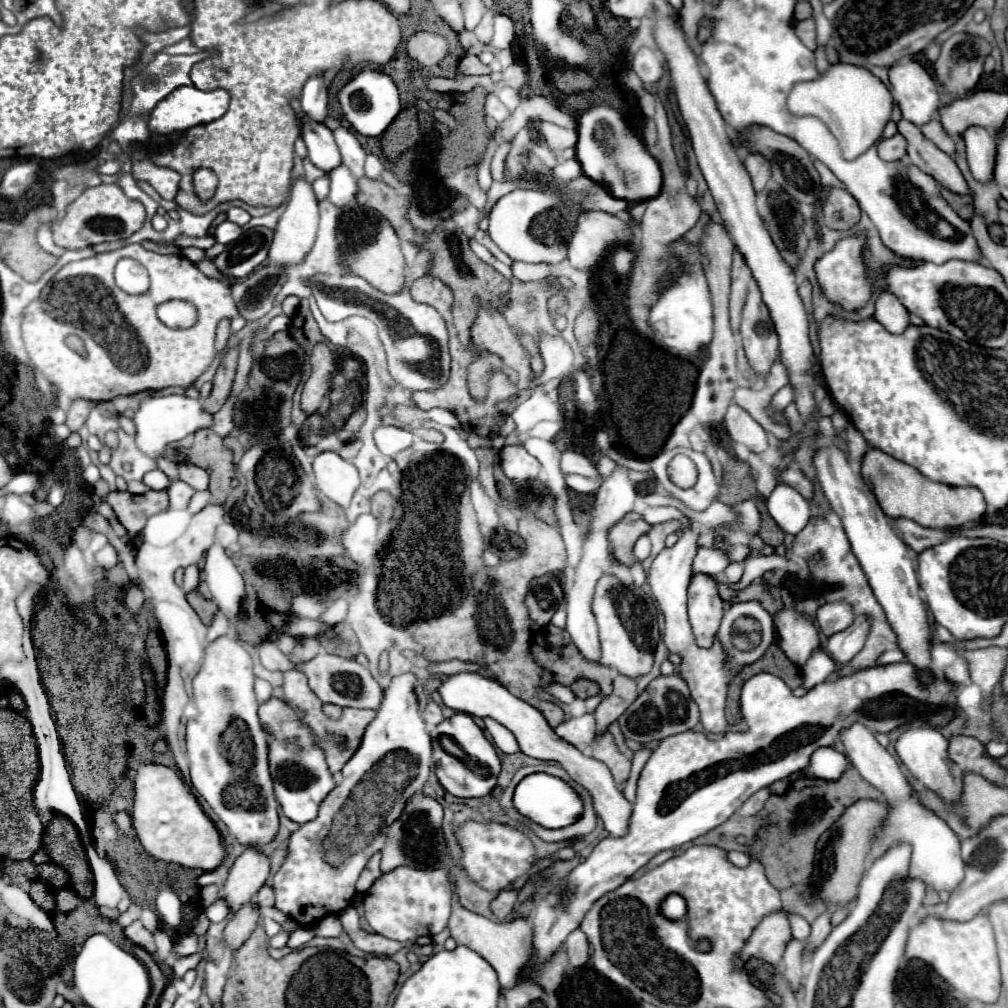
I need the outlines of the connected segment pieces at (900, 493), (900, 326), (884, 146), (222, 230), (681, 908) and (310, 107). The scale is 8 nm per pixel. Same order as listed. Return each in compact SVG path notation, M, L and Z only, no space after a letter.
M868 449L862 459L862 475L870 477L872 493L876 495L882 511L890 519L912 519L922 527L964 527L972 521L980 521L986 513L986 501L974 487L950 487L926 479L918 469L896 461L894 457Z
M882 291L876 301L874 317L890 331L890 333L902 333L906 325L910 323L906 307L888 291Z
M896 133L890 139L882 139L878 143L878 151L880 151L880 159L898 161L906 155L906 139L900 133Z
M224 221L222 225L218 225L218 227L216 227L214 235L216 235L218 243L228 245L228 243L236 241L236 239L242 235L242 227L240 227L240 225L236 225L236 223L232 223L232 221Z
M668 895L662 903L660 903L660 913L666 917L666 919L684 919L686 915L686 901L680 897L680 895Z
M314 77L304 85L300 97L302 109L312 123L324 123L328 117L328 91L324 87L322 77Z

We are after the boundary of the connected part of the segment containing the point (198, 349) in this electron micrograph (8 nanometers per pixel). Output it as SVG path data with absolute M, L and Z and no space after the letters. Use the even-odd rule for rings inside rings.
M136 243L136 245L126 245L126 247L122 247L122 249L116 249L116 251L98 253L98 255L94 255L94 257L90 257L90 259L74 261L74 263L68 263L66 267L62 267L62 269L46 283L46 287L44 287L42 293L40 293L40 297L38 297L36 301L32 301L32 303L24 309L24 315L22 315L22 339L24 339L26 351L28 351L30 359L32 359L32 365L34 365L34 367L50 381L50 385L56 389L58 407L64 409L64 411L68 411L68 407L70 407L72 401L76 401L76 399L110 401L110 399L114 399L114 397L118 397L118 395L134 395L134 393L140 393L140 391L158 391L158 389L166 389L166 387L190 387L190 385L210 367L210 363L212 363L212 359L214 359L214 337L216 337L216 327L218 327L218 323L220 323L222 319L232 321L236 315L238 315L238 309L236 309L236 305L234 305L232 297L230 297L230 287L228 287L226 283L222 283L220 279L214 279L214 277L206 277L206 275L204 275L190 259L186 259L184 255L160 255L160 253L148 251L148 249L144 249L142 245ZM124 257L136 259L138 263L144 265L144 269L148 271L150 281L152 281L152 291L148 291L148 293L144 293L144 295L128 295L128 293L124 293L122 289L116 287L116 283L114 283L114 267L116 267L116 263L118 263L120 259L124 259ZM172 299L182 299L182 301L188 301L188 303L192 303L192 305L196 307L198 319L196 319L196 323L194 323L192 327L188 327L188 329L172 329L172 327L166 327L166 325L158 319L156 307L158 307L160 303L164 303L164 301L172 301ZM68 335L76 335L76 337L84 343L82 353L74 351L74 349L66 343Z

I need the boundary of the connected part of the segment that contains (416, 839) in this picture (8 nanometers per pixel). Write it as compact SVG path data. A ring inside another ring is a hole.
M414 793L402 815L386 829L386 845L382 847L382 861L380 869L382 873L388 873L400 865L410 865L410 867L420 867L420 869L430 869L430 867L442 867L450 873L452 857L448 855L448 845L444 841L444 831L442 831L442 819L444 819L444 809L442 805L420 793Z

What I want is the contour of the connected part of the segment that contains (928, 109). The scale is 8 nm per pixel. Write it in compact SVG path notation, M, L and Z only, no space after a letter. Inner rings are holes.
M914 59L890 67L890 91L902 109L902 117L918 127L928 123L940 107L932 77Z

